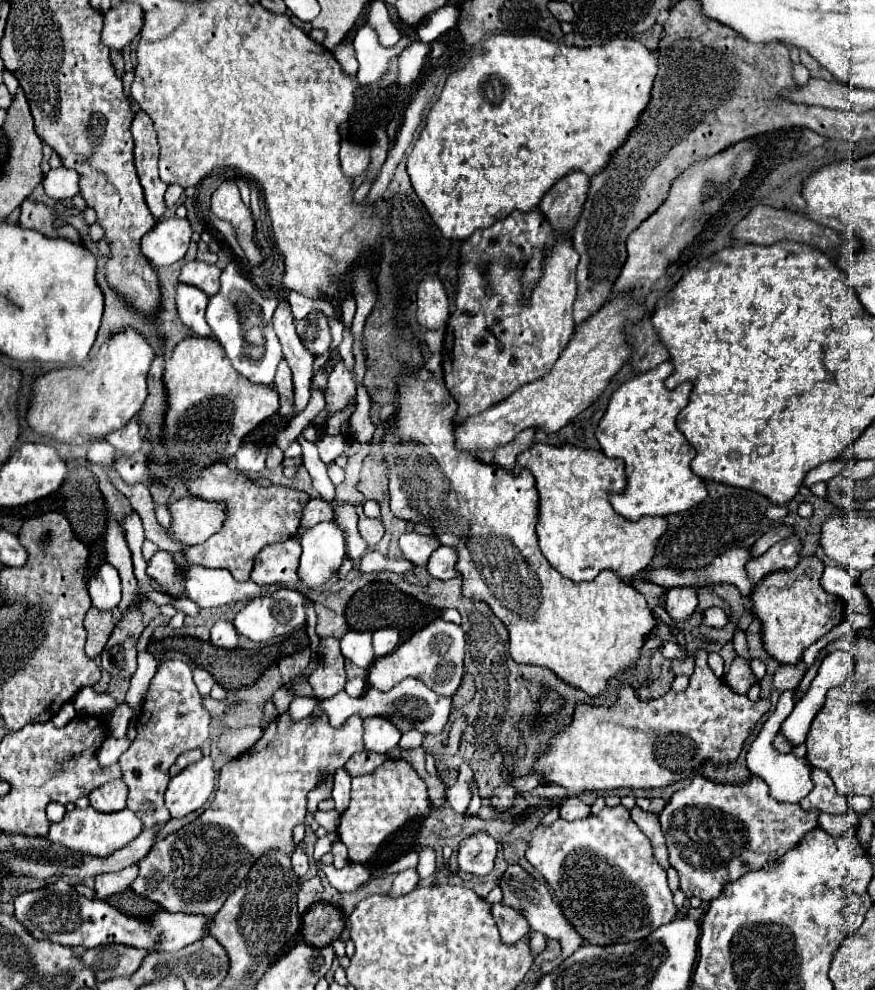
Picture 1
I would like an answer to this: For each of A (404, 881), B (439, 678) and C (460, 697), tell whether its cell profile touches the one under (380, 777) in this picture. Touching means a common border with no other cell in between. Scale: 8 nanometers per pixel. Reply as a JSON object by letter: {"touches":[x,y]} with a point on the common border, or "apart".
{"A":"apart","B":"apart","C":"apart"}

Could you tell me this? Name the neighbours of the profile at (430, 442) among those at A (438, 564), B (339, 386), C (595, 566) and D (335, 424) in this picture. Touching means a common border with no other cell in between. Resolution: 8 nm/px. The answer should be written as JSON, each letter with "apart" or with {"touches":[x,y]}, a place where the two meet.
{"A":{"touches":[455,556]},"B":"apart","C":{"touches":[540,547]},"D":"apart"}

